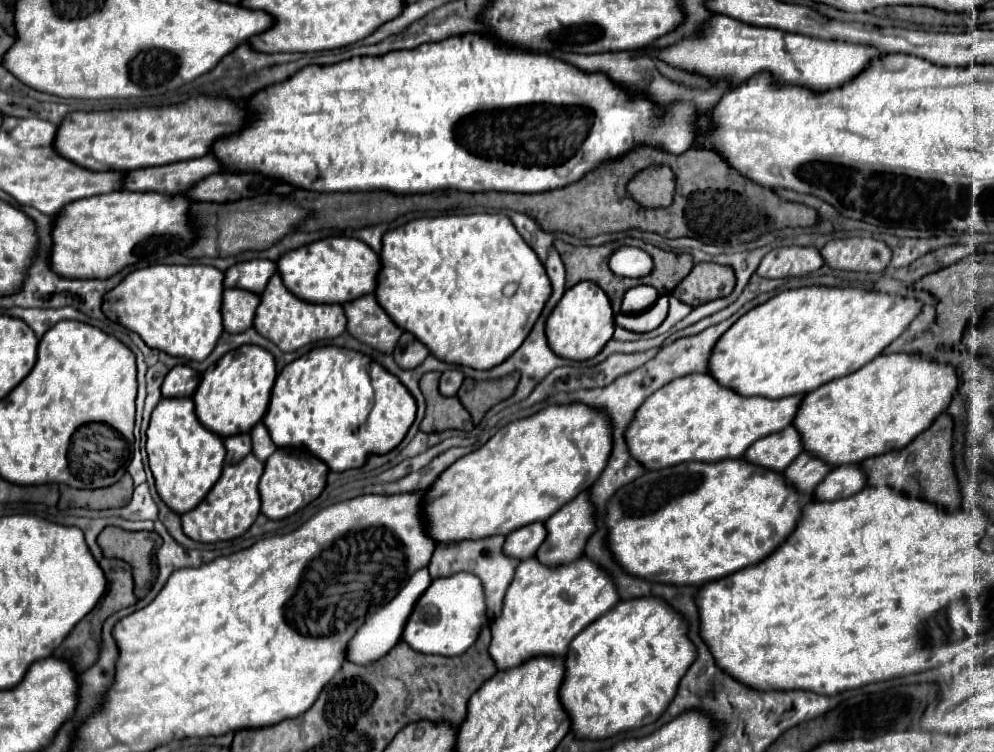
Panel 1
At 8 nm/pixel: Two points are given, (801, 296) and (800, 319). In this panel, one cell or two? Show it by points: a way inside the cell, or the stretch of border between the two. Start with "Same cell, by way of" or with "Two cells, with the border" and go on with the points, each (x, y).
Same cell, by way of (792, 313)

